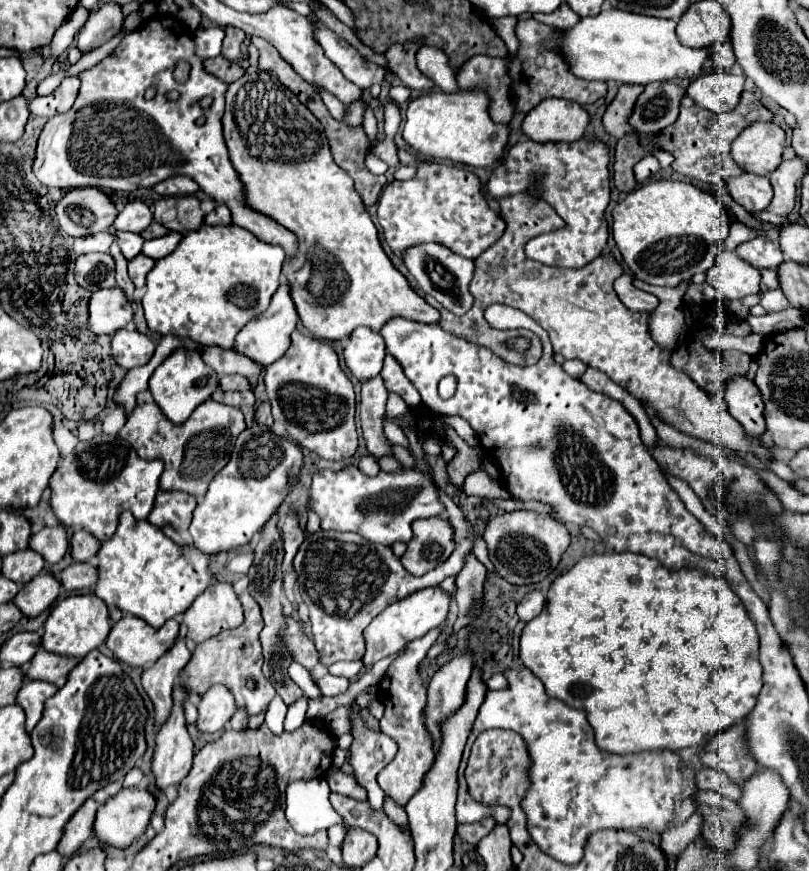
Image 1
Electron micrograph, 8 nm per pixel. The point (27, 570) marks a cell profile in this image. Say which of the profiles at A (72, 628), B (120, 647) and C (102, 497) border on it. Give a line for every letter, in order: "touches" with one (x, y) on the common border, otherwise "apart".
A: apart
B: apart
C: apart

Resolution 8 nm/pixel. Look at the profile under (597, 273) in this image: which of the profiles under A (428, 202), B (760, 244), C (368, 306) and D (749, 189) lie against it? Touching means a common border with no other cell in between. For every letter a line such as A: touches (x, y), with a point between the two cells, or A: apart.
A: touches (498, 239)
B: apart
C: touches (433, 307)
D: apart

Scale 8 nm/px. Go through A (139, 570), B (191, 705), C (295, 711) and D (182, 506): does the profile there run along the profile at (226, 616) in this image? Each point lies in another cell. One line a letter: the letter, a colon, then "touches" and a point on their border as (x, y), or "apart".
A: touches (198, 595)
B: apart
C: apart
D: apart

